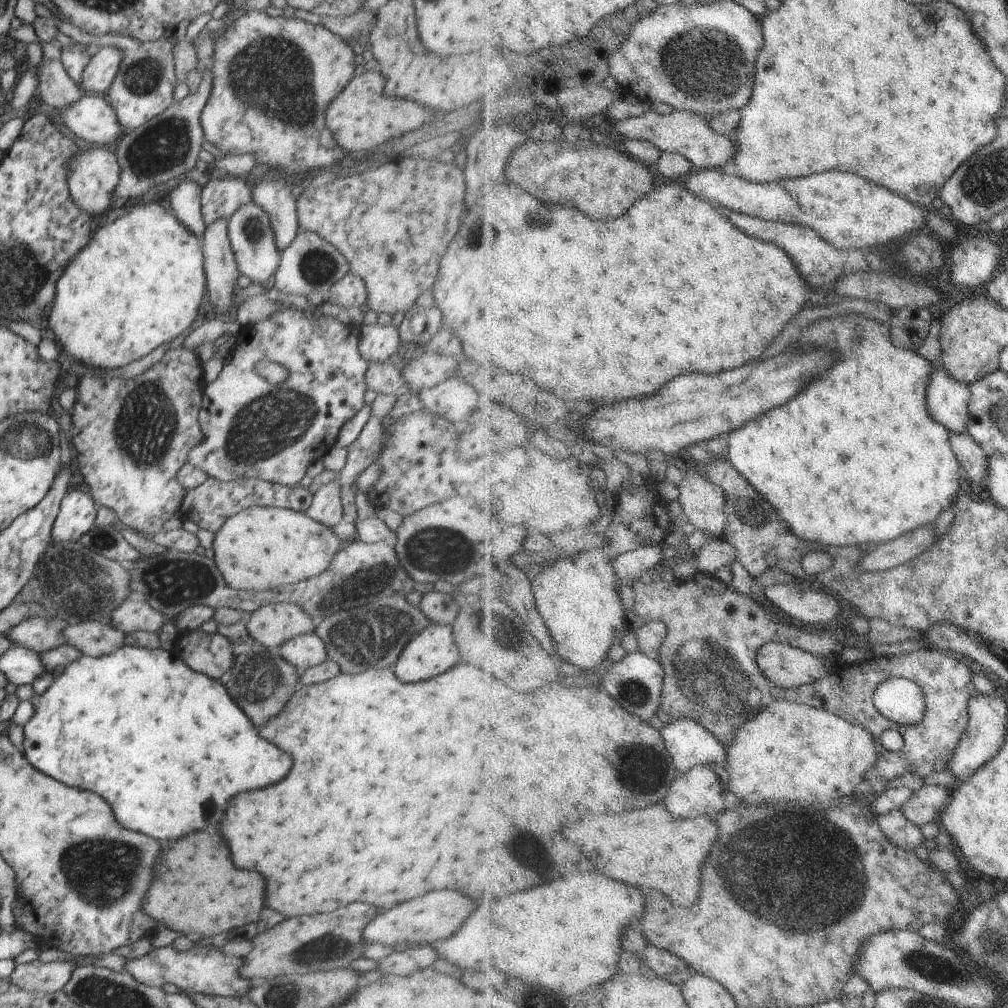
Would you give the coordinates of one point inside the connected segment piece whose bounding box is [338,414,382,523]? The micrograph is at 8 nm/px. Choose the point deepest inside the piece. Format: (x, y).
(365, 450)

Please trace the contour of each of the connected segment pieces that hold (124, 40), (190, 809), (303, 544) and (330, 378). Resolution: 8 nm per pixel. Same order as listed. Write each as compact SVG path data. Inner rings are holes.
M125 34L102 38L106 44L116 44L122 52L122 64L114 78L112 86L105 97L114 108L116 118L125 131L135 129L162 114L174 101L176 88L176 72L174 72L174 54L172 48L177 39L172 35L168 38L152 42L139 43Z
M124 645L108 656L80 656L78 660L73 660L65 666L62 674L51 682L44 694L35 692L31 701L34 704L34 715L23 726L23 754L28 762L36 770L60 780L62 784L66 784L70 788L90 790L90 792L100 794L112 806L112 810L122 826L142 832L154 840L176 840L182 834L188 834L192 830L202 830L208 824L216 826L224 816L222 812L226 810L226 802L230 796L244 792L244 790L254 790L254 788L264 788L268 784L274 784L274 782L282 780L292 766L292 758L286 752L282 754L282 750L276 750L274 744L262 740L256 734L256 728L250 724L250 720L244 716L245 712L238 708L233 698L230 698L223 681L212 680L206 674L192 670L178 655L172 655L162 648L148 649Z
M250 507L227 518L215 532L213 559L230 588L276 590L318 576L344 544L332 527L306 513L280 507Z
M285 308L280 314L274 314L272 318L266 318L265 321L258 322L257 325L248 325L242 328L236 335L237 348L224 362L224 368L221 370L219 377L214 382L204 385L201 406L198 412L198 426L200 426L203 438L202 442L190 450L187 463L196 466L198 470L202 470L208 479L214 478L218 482L232 482L233 480L240 480L242 477L248 477L284 486L298 485L300 480L306 476L307 468L322 459L322 456L337 441L340 429L344 424L354 418L366 404L368 388L364 377L369 363L362 358L359 352L359 335L360 327L350 324L343 317L332 318L330 315L319 312L308 312L307 310L297 310L295 308ZM260 359L268 359L270 362L277 362L278 366L285 366L285 381L274 385L274 382L267 382L266 378L259 377L258 370L254 370L254 364Z

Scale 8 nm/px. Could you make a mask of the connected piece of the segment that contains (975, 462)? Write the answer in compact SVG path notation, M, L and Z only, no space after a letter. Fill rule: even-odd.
M967 432L951 434L951 442L954 452L961 459L968 478L976 484L980 484L988 476L988 454L976 444L974 438Z

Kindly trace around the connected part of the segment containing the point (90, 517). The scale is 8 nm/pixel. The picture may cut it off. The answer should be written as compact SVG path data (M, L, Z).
M70 490L62 502L58 516L52 524L50 538L54 543L78 541L92 527L96 526L96 513L100 507L94 502L92 494L85 490Z

